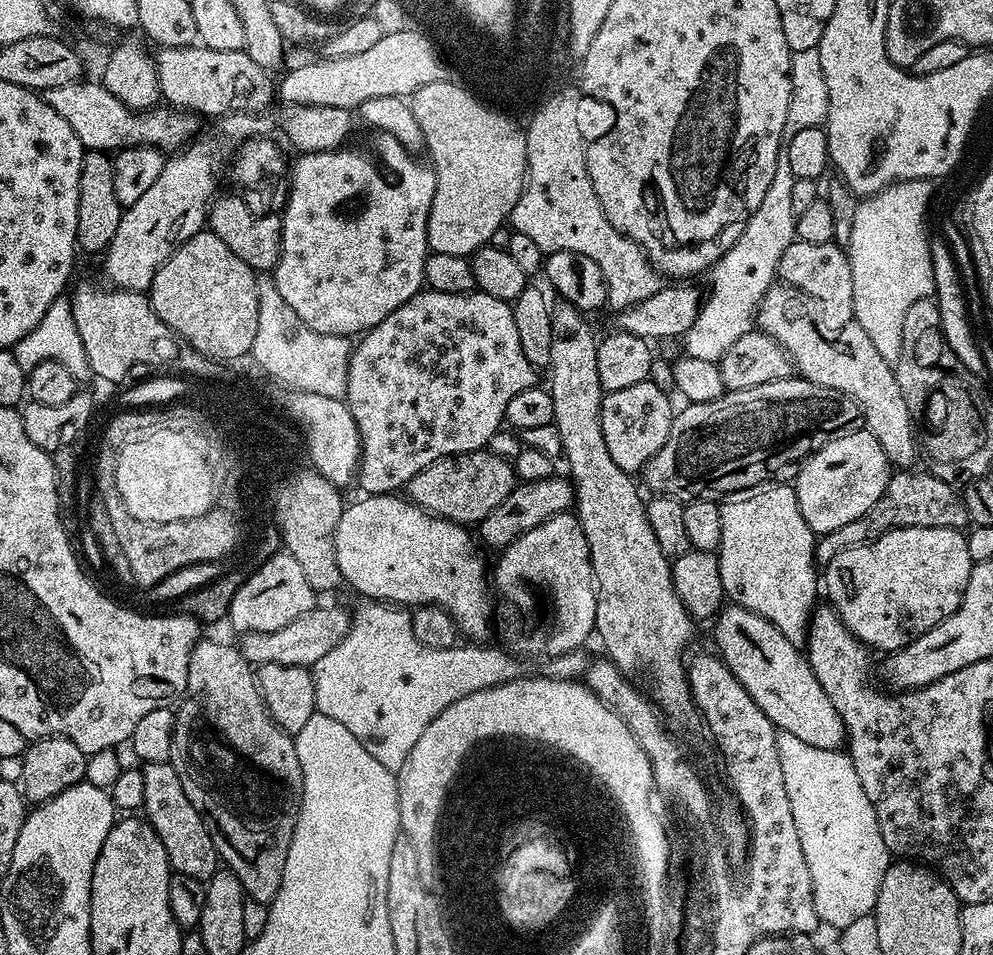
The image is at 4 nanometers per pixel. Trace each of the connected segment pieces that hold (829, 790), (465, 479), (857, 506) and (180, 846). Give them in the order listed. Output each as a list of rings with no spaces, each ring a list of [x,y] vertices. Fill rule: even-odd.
[[[777,731],[778,762],[782,762],[782,778],[786,778],[786,794],[790,797],[790,810],[794,810],[794,826],[798,826],[798,842],[802,842],[802,854],[806,858],[806,866],[810,866],[810,882],[814,890],[814,910],[818,914],[821,925],[829,924],[833,930],[850,926],[857,918],[866,918],[876,911],[878,890],[882,886],[882,878],[890,867],[890,853],[886,842],[882,842],[882,830],[878,830],[878,818],[874,814],[874,806],[870,806],[870,798],[866,798],[866,790],[862,790],[862,782],[858,782],[858,770],[854,770],[854,762],[844,750],[818,750],[818,746],[810,746],[794,738],[794,734]]]
[[[480,449],[436,459],[425,470],[412,476],[406,485],[406,494],[413,503],[432,515],[470,526],[479,524],[491,510],[504,502],[517,483],[515,469],[507,457],[495,455],[489,449]]]
[[[848,430],[825,439],[821,443],[825,444],[821,448],[819,445],[812,455],[799,465],[794,477],[794,487],[798,506],[802,510],[802,518],[806,518],[812,531],[817,534],[838,530],[838,526],[846,526],[846,522],[854,522],[854,518],[862,518],[862,514],[866,514],[866,510],[870,510],[870,506],[874,506],[874,502],[882,498],[882,490],[886,490],[888,485],[890,465],[878,438],[874,438],[874,434],[867,430],[852,431],[856,430]]]
[[[150,762],[140,768],[140,773],[144,795],[142,812],[158,838],[162,838],[162,846],[166,846],[166,858],[173,872],[207,882],[218,871],[220,855],[216,853],[210,830],[207,829],[202,815],[198,814],[193,803],[186,798],[174,766],[169,762]]]

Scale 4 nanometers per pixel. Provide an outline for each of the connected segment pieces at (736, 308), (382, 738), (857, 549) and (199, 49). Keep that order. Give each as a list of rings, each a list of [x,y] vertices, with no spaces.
[[[781,154],[774,170],[774,182],[770,182],[770,190],[766,190],[758,210],[750,214],[746,230],[710,269],[712,289],[706,292],[698,318],[688,331],[687,355],[719,362],[722,354],[734,346],[742,334],[753,331],[756,310],[777,279],[782,254],[786,254],[796,239],[794,194],[791,192],[795,181],[796,176],[790,170],[790,158]]]
[[[367,598],[361,599],[359,602],[361,604],[357,606],[356,613],[354,611],[351,613],[346,638],[342,638],[342,642],[338,642],[338,646],[334,646],[334,650],[330,650],[330,654],[318,658],[318,662],[310,669],[314,678],[316,711],[326,714],[326,718],[334,718],[334,722],[342,722],[342,726],[346,726],[346,730],[350,730],[350,734],[354,734],[354,738],[358,738],[358,742],[362,742],[362,746],[366,746],[368,753],[394,773],[399,772],[402,762],[406,762],[406,754],[410,754],[414,742],[418,742],[418,737],[426,731],[426,726],[430,726],[430,722],[434,722],[434,718],[438,718],[438,714],[442,714],[442,710],[446,710],[446,706],[458,702],[458,698],[466,698],[466,694],[486,690],[495,684],[505,684],[507,680],[517,679],[529,671],[526,661],[515,660],[514,657],[507,656],[500,648],[484,648],[488,646],[477,646],[472,642],[465,643],[465,648],[457,646],[446,650],[434,650],[430,646],[422,646],[422,642],[418,642],[418,638],[414,638],[411,611],[387,602]]]
[[[896,528],[892,532],[882,534],[882,538],[878,538],[869,544],[862,546],[854,546],[854,550],[842,550],[842,554],[838,554],[838,558],[834,558],[829,564],[823,565],[822,568],[822,592],[828,595],[827,603],[842,618],[842,622],[860,639],[863,644],[867,644],[869,649],[875,650],[880,654],[891,654],[897,651],[899,642],[907,641],[913,636],[921,636],[927,628],[932,628],[938,621],[944,620],[950,614],[954,614],[954,610],[958,610],[960,605],[960,593],[966,590],[966,582],[972,573],[973,560],[970,558],[970,550],[968,549],[967,535],[959,528]]]
[[[203,46],[162,48],[154,59],[160,95],[173,109],[223,118],[234,112],[263,113],[272,96],[274,100],[274,80],[272,84],[268,77],[271,75],[242,50],[210,50]]]

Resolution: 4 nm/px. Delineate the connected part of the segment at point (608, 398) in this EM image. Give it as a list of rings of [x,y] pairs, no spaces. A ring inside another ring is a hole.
[[[649,379],[638,382],[634,386],[626,386],[626,390],[614,390],[613,392],[604,392],[600,402],[600,425],[602,426],[602,438],[606,438],[606,450],[610,450],[610,458],[620,469],[629,474],[636,474],[643,469],[658,450],[666,442],[666,438],[672,429],[672,418],[674,407],[670,401],[669,393],[663,392],[654,382]]]

